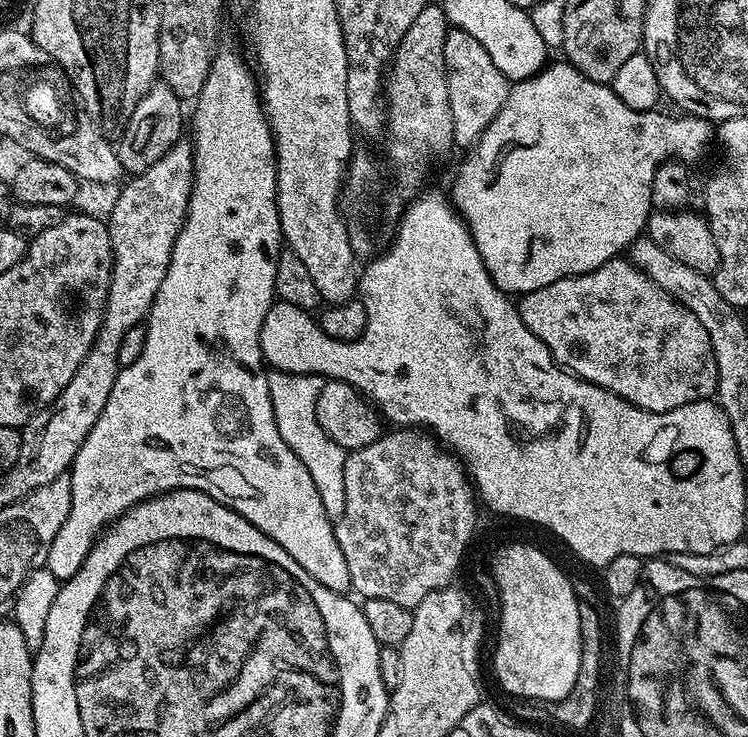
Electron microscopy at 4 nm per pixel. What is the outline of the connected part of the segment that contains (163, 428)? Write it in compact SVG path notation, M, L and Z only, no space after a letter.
M217 54L212 60L206 82L202 86L199 96L194 101L196 113L190 116L190 132L192 128L192 193L188 203L188 213L184 219L184 225L180 228L170 266L166 270L166 278L162 278L162 286L158 286L158 294L154 298L152 308L146 317L146 342L142 346L142 354L130 366L120 369L118 378L114 382L114 390L110 390L110 398L106 398L106 406L102 406L102 414L98 414L98 422L94 422L94 430L82 442L78 454L74 458L70 469L72 477L72 501L70 502L70 514L66 522L62 522L62 530L58 530L54 542L50 545L47 567L54 574L54 578L61 582L69 580L82 566L82 562L90 554L101 532L109 527L123 512L128 512L135 504L148 500L151 496L158 496L161 492L173 492L179 488L189 488L210 494L218 502L222 502L230 510L242 514L262 534L266 534L306 574L310 574L326 590L347 593L352 587L350 582L350 569L346 566L346 558L342 558L342 546L338 546L338 538L334 531L334 521L328 517L326 510L322 510L322 498L318 498L318 490L314 487L314 481L306 471L306 466L298 462L298 454L282 442L282 434L278 434L278 426L274 422L274 406L270 406L270 386L268 385L268 372L260 345L262 334L262 322L266 322L266 314L272 309L276 296L276 259L282 251L282 237L280 234L280 215L276 205L276 143L272 140L272 128L268 124L268 118L264 115L264 105L260 98L257 77L253 69L244 65L240 56L224 56Z

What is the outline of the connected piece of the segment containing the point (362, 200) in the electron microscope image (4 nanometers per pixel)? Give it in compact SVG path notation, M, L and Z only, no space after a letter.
M429 2L414 18L414 26L406 30L402 42L392 55L392 63L386 72L386 111L388 123L388 156L392 159L392 176L380 169L380 164L372 156L353 155L344 174L344 187L340 189L340 213L346 222L346 234L350 234L350 246L358 258L371 258L384 251L396 235L396 225L404 215L405 208L416 199L425 187L424 175L435 156L453 147L454 122L450 114L450 90L446 74L446 38L450 31L448 18L439 3Z

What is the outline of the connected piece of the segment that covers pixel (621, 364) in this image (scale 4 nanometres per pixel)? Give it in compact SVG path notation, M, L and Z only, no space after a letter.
M627 258L611 260L581 276L571 276L570 278L562 278L558 282L550 282L550 286L542 286L542 290L523 293L519 297L518 307L522 322L548 347L550 354L560 367L567 368L581 380L590 382L594 386L602 386L606 390L618 394L623 400L642 410L669 412L699 400L713 399L716 395L716 387L720 381L718 362L714 362L714 346L710 346L710 334L706 334L706 326L702 326L702 322L698 322L698 318L694 318L694 314L690 314L690 310L686 310L686 306L682 306L682 302L678 302L662 286L654 283L645 272L635 268L632 261Z

